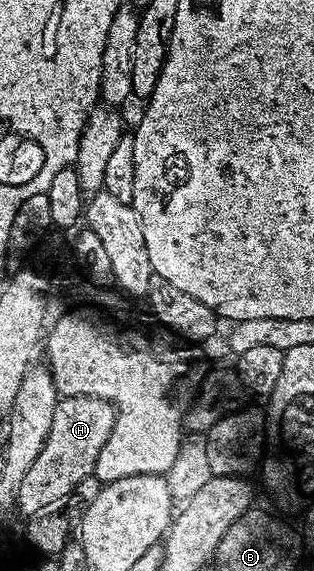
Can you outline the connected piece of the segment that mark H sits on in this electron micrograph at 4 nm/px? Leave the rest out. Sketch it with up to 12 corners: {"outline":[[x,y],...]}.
{"outline":[[57,400],[16,510],[56,508],[93,475],[113,404]]}

